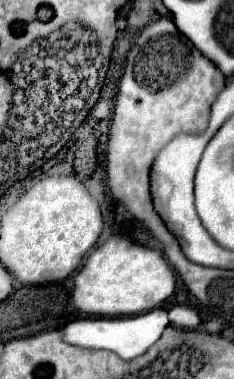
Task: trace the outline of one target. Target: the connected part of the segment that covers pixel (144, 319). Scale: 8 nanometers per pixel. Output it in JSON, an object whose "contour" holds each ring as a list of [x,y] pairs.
{"contour":[[[153,308],[145,314],[137,314],[131,318],[81,318],[73,320],[65,326],[59,328],[61,340],[65,344],[77,346],[77,348],[89,348],[89,350],[109,350],[115,352],[121,360],[131,362],[133,358],[139,358],[145,354],[163,334],[165,326],[169,324],[167,320],[167,310],[163,308]]]}

